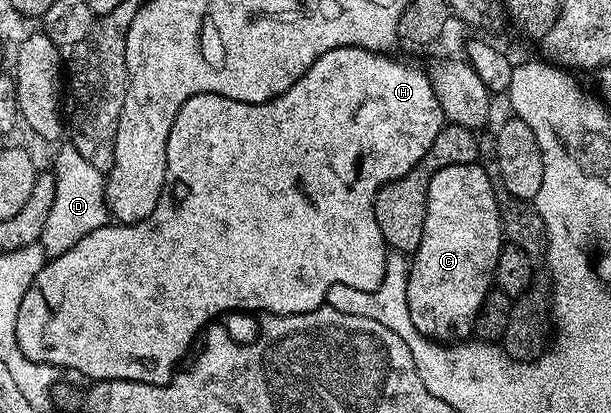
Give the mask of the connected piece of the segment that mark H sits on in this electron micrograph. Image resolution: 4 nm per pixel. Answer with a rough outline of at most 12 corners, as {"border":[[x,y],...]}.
{"border":[[431,75],[194,94],[154,214],[51,257],[30,362],[167,384],[223,312],[376,292]]}

